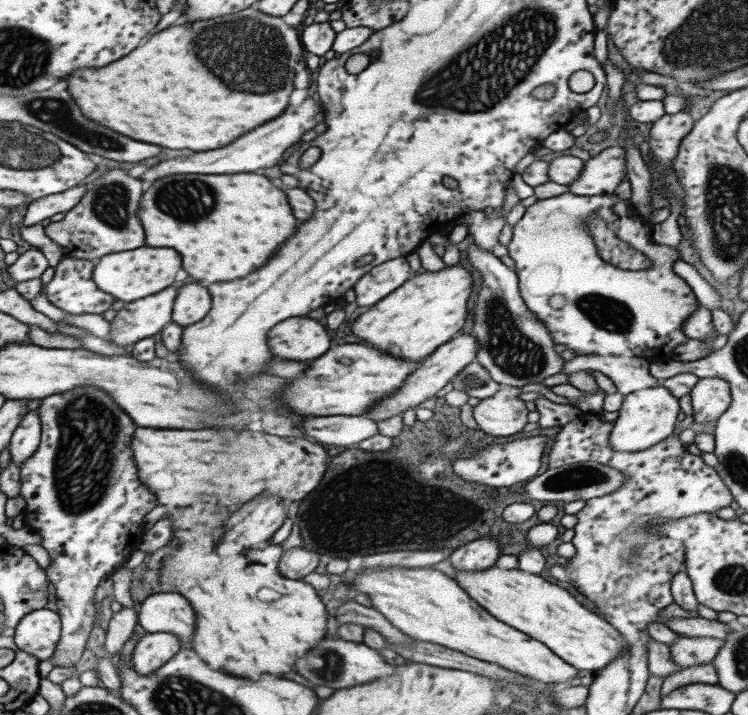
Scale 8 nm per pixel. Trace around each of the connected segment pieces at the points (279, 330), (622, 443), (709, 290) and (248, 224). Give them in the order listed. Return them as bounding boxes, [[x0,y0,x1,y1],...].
[[267,316,329,361],[609,385,678,453],[672,259,721,312],[136,174,295,282]]

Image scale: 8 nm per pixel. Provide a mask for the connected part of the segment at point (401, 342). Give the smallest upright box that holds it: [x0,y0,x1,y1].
[351,265,473,362]

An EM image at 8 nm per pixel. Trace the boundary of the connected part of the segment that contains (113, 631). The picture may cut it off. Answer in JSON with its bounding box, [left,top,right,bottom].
[104,607,136,653]

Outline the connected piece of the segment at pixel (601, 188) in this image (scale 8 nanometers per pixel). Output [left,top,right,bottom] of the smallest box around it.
[568,145,626,196]

